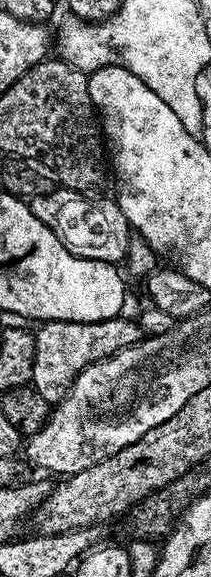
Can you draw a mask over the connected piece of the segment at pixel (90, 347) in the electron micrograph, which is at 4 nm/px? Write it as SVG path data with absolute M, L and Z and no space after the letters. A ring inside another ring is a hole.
M118 317L104 319L98 323L55 323L45 321L35 331L35 357L31 384L39 395L50 405L60 403L65 392L73 383L73 378L87 365L98 363L109 355L127 349L143 337L137 321Z

